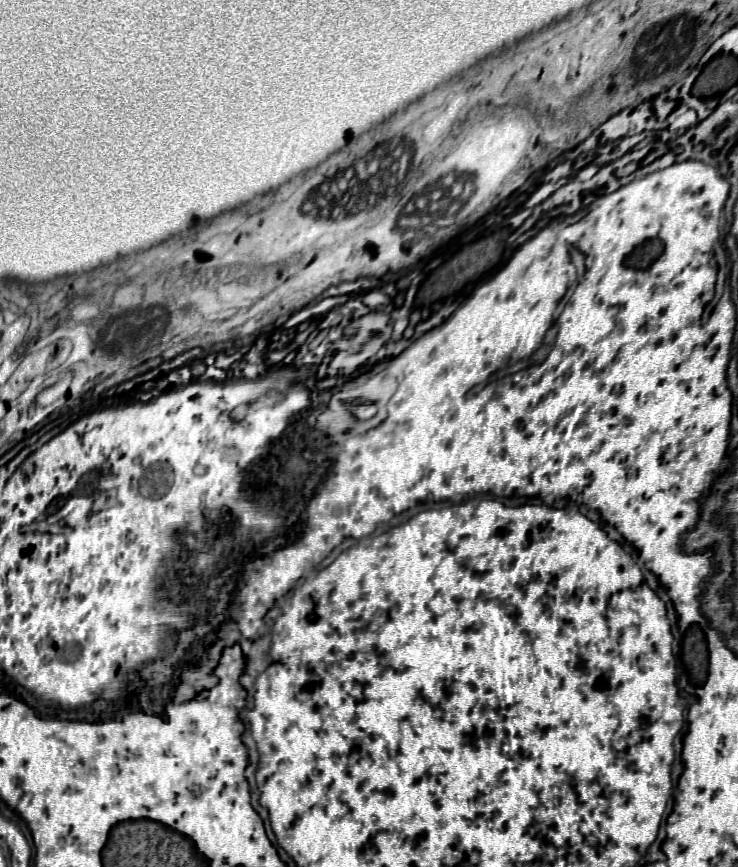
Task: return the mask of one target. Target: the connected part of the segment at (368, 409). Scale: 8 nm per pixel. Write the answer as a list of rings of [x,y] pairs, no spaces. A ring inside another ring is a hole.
[[[372,402],[364,403],[358,406],[352,406],[351,413],[359,420],[368,420],[376,414],[376,406]]]

